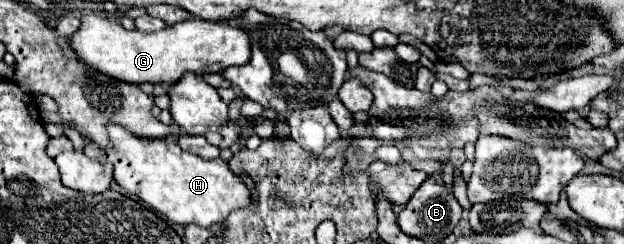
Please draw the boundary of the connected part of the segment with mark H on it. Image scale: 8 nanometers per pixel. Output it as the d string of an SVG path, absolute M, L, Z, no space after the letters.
M120 125L108 127L114 143L110 153L96 149L98 145L86 143L84 153L100 163L114 165L114 181L126 195L136 195L146 207L160 213L166 221L178 225L202 225L212 227L228 219L228 215L240 207L248 207L248 187L230 171L228 163L218 159L202 159L194 153L182 151L172 139L140 139Z

